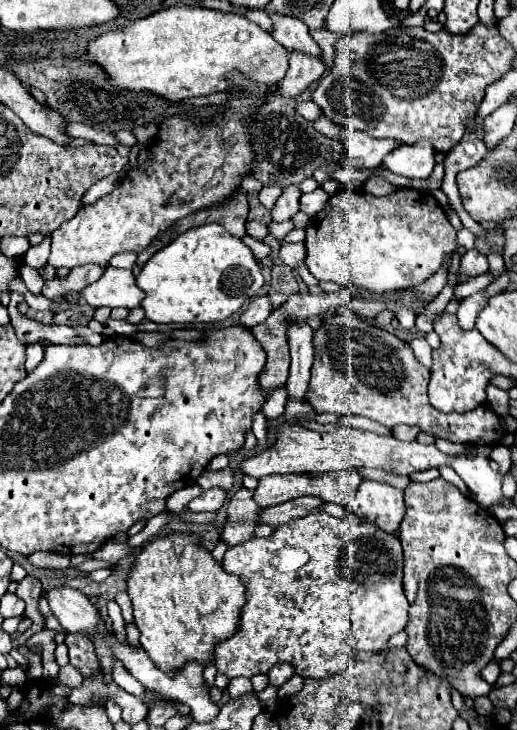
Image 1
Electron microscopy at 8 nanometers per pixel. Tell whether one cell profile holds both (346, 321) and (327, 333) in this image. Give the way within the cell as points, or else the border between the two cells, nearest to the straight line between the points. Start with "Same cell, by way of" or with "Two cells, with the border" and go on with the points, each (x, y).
Same cell, by way of (334, 322)

